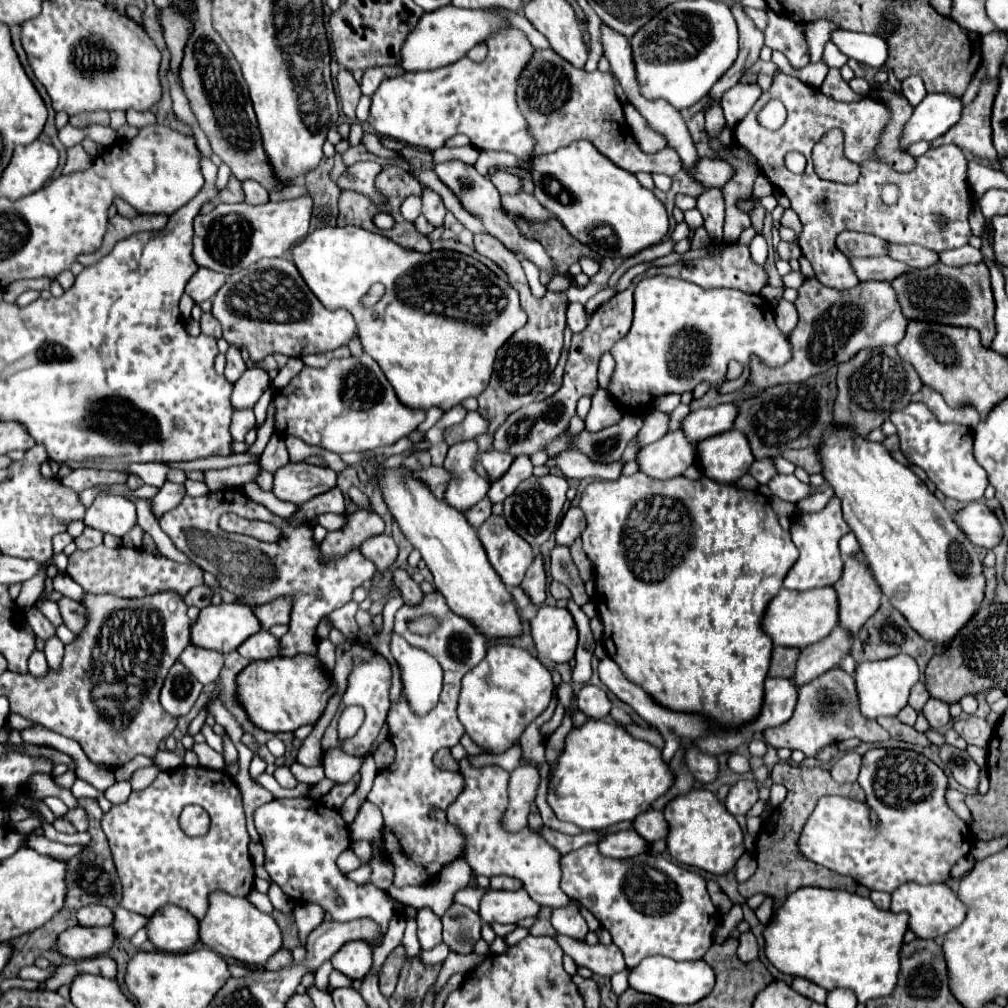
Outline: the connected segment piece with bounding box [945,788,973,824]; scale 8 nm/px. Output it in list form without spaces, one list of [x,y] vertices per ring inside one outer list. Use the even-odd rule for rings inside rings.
[[[947,788],[947,792],[945,792],[945,800],[947,800],[947,806],[961,818],[961,820],[965,820],[967,824],[971,824],[971,812],[969,812],[969,808],[965,806],[965,802],[963,802],[963,794],[959,792],[959,790],[953,790],[953,788]]]

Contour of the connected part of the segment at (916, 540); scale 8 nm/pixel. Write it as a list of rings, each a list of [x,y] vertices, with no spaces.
[[[831,428],[821,440],[823,476],[833,486],[835,496],[843,504],[843,518],[855,532],[867,564],[893,608],[897,608],[919,636],[945,648],[957,636],[957,632],[977,614],[985,598],[983,564],[969,544],[967,536],[957,528],[957,522],[947,512],[941,500],[937,500],[905,464],[899,464],[891,454],[875,442],[869,442],[851,432]]]

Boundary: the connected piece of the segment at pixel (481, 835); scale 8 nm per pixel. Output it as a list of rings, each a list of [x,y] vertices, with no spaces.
[[[467,757],[459,761],[460,772],[465,778],[465,790],[459,794],[459,798],[449,806],[447,820],[465,832],[467,838],[467,864],[475,874],[483,876],[513,876],[523,882],[523,888],[527,894],[551,908],[559,908],[571,902],[571,898],[565,898],[565,892],[559,888],[561,880],[561,854],[555,850],[539,832],[533,832],[529,828],[511,834],[505,832],[501,826],[501,812],[505,812],[507,806],[507,782],[509,772],[505,772],[499,766],[484,766],[475,768],[471,766]]]

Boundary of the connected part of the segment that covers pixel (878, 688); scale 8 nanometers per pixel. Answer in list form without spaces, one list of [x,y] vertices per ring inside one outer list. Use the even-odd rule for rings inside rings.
[[[899,654],[889,660],[861,662],[855,668],[855,688],[859,696],[861,714],[869,720],[875,720],[879,716],[897,716],[899,710],[907,704],[909,690],[917,684],[917,680],[919,680],[919,666],[907,654]]]

